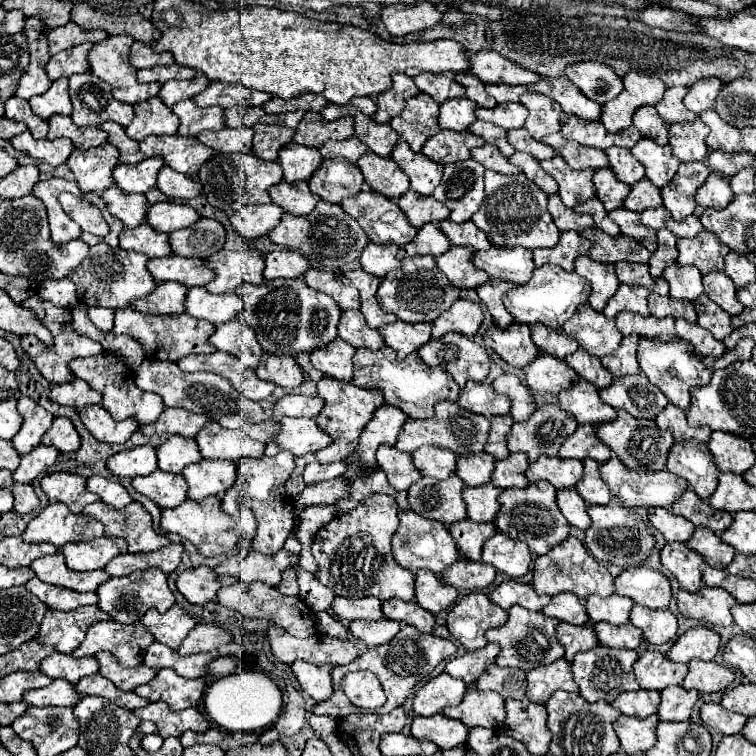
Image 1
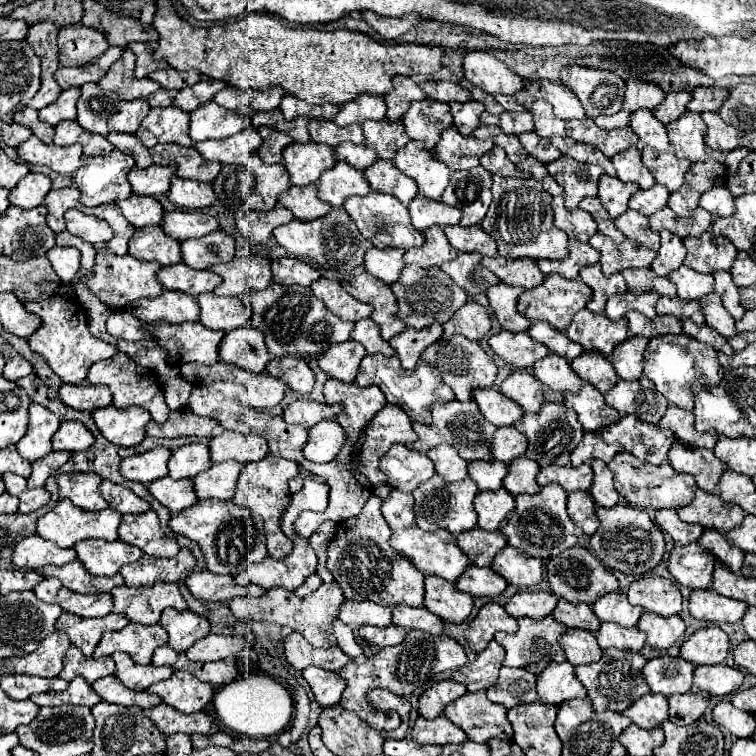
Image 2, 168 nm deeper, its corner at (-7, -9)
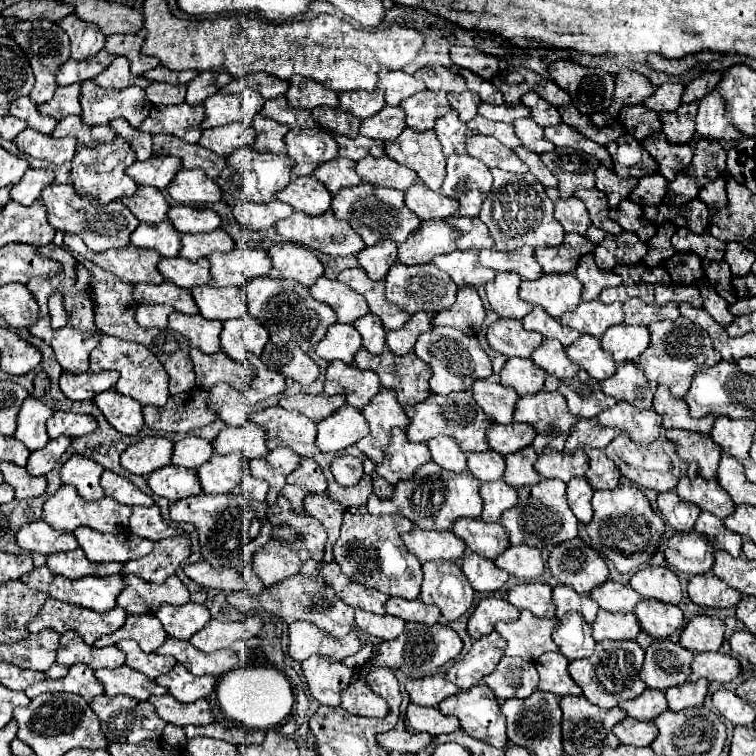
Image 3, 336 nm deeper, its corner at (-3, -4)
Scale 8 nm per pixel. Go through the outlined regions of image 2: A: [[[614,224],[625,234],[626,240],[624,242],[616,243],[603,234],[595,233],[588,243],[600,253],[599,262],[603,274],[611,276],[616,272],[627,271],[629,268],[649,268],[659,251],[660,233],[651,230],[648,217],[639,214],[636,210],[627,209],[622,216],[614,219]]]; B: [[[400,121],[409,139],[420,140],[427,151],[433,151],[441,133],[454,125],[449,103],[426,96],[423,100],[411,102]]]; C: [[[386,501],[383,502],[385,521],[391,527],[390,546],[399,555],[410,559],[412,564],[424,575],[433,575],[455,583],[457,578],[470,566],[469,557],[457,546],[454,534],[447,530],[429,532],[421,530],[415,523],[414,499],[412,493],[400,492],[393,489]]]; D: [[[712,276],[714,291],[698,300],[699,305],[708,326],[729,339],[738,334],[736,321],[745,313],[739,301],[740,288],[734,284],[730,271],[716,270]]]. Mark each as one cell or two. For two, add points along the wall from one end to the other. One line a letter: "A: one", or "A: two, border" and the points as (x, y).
A: two, border (626, 239), (642, 243), (656, 252)
B: one
C: one
D: two, border (713, 291), (721, 298), (722, 305), (736, 320)

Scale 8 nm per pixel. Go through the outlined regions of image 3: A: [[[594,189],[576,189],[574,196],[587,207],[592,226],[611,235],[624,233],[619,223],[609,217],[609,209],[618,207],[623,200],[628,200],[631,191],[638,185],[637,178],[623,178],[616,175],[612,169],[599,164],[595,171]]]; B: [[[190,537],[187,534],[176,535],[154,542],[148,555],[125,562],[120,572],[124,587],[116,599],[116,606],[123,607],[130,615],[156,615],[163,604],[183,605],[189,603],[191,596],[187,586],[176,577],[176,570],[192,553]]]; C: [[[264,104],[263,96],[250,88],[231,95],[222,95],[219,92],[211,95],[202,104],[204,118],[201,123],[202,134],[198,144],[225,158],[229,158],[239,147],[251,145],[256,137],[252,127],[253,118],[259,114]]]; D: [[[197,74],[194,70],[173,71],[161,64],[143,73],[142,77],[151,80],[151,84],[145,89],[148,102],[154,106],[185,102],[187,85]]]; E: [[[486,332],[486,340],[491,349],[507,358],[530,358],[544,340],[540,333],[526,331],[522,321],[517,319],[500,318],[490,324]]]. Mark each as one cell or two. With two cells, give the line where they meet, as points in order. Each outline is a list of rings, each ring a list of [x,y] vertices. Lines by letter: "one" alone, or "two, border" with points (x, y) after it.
A: two, border (596, 187), (603, 194), (609, 208)
B: two, border (122, 574), (136, 574), (145, 580), (156, 583), (160, 583), (171, 574), (175, 574)
C: two, border (251, 126), (236, 121), (202, 130)
D: two, border (151, 82), (159, 81), (186, 85)
E: one

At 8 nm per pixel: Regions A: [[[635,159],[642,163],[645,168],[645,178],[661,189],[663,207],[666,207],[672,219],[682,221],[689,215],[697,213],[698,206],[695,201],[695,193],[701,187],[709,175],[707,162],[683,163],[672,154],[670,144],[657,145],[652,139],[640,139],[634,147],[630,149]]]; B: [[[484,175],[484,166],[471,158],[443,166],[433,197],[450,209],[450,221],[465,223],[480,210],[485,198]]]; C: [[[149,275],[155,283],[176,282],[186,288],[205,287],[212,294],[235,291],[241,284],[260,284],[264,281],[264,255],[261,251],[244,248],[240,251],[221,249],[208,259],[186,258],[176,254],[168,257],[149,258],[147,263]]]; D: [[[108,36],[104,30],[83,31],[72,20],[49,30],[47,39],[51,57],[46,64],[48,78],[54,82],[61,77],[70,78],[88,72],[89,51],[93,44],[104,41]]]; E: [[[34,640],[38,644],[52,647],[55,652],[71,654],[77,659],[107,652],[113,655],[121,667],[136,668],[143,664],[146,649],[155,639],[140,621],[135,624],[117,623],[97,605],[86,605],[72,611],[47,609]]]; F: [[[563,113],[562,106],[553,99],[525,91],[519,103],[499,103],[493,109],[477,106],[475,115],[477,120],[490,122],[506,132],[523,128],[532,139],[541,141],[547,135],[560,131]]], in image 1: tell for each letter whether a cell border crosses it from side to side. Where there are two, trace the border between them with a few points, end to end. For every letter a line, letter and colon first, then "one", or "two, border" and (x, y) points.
A: two, border (681, 162), (673, 177), (661, 189)
B: one
C: two, border (203, 260), (214, 273), (214, 276), (206, 285)
D: two, border (92, 44), (83, 42), (79, 45), (60, 50), (51, 56)
E: two, border (110, 619), (94, 622), (87, 629), (83, 639), (71, 654)
F: two, border (519, 103), (528, 114), (523, 123), (523, 128)

